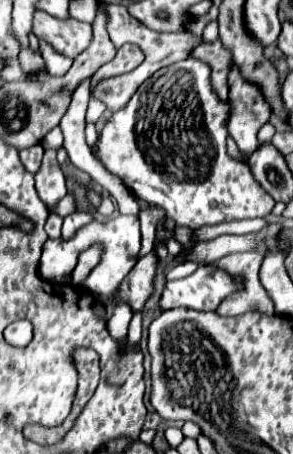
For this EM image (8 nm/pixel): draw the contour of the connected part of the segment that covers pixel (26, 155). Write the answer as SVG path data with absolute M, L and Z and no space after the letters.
M35 145L35 147L29 147L29 149L21 151L21 163L25 165L25 169L29 173L35 175L41 167L41 161L43 161L43 147L41 145Z

